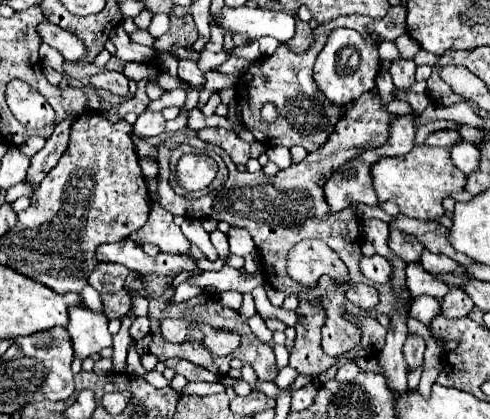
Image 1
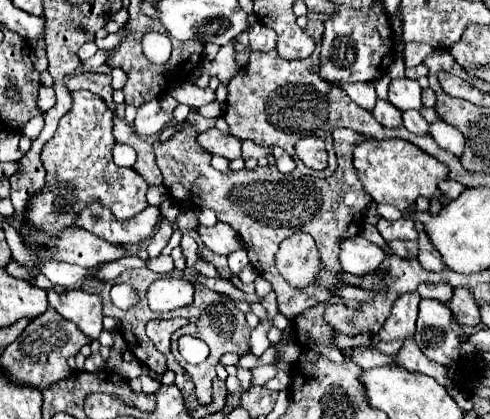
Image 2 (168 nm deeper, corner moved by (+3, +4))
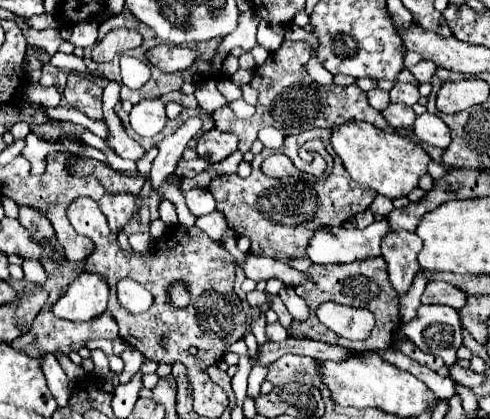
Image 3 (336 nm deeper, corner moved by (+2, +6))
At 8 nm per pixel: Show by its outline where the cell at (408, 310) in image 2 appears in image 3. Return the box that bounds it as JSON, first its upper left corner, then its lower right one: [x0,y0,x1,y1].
[381,230,423,296]

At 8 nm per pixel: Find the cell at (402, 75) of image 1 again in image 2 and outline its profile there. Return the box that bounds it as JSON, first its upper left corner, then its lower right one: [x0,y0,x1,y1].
[390,78,422,110]

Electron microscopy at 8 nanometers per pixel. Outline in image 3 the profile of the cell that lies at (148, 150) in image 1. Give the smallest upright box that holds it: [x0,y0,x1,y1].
[63,72,103,120]

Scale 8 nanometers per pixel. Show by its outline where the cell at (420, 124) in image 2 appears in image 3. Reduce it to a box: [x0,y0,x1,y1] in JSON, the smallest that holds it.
[381,104,415,128]

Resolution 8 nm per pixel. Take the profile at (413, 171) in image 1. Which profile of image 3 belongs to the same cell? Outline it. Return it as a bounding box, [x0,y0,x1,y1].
[331,122,431,200]

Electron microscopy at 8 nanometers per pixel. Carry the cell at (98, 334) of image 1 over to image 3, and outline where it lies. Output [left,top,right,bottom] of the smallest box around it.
[51,272,107,322]

